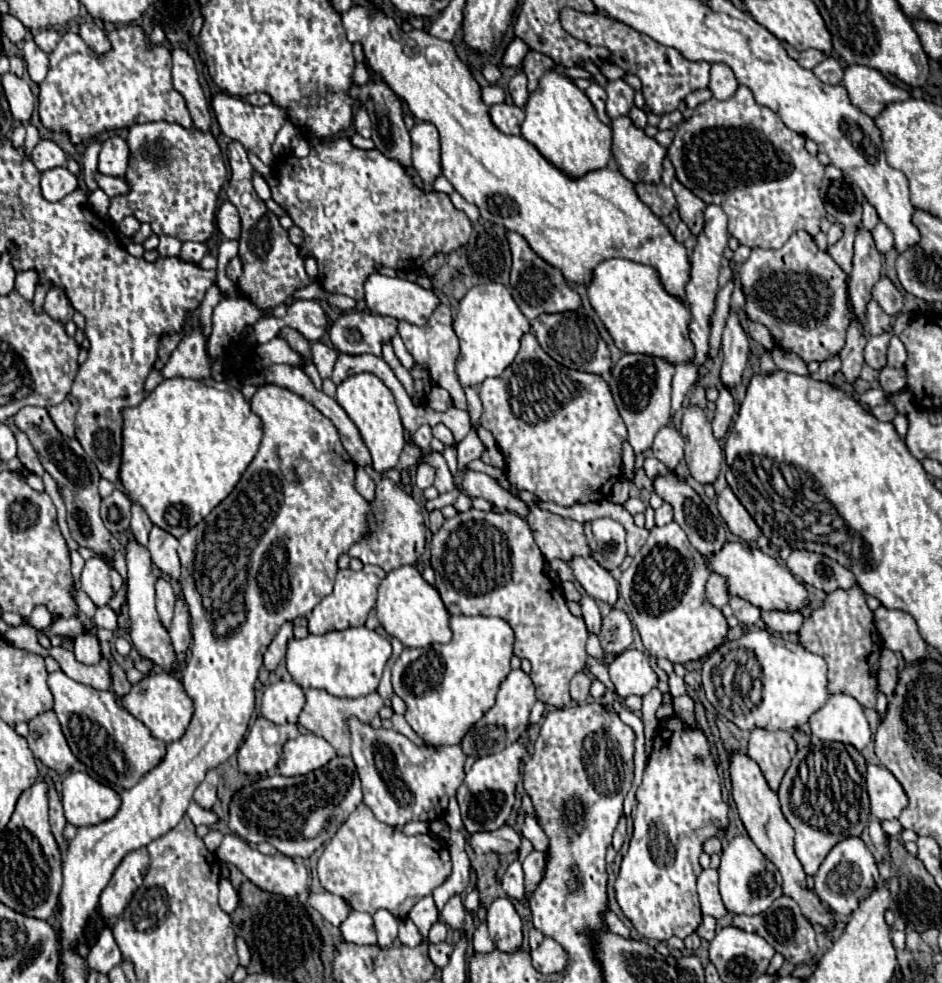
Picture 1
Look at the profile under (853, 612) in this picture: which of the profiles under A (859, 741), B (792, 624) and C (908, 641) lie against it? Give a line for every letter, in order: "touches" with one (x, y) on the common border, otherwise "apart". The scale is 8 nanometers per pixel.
A: touches (851, 697)
B: touches (801, 626)
C: touches (877, 630)

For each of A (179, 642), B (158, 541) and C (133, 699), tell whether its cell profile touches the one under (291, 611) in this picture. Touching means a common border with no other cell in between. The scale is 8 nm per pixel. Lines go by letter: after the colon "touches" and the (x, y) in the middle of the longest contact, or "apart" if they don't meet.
A: touches (190, 622)
B: touches (178, 558)
C: touches (192, 709)

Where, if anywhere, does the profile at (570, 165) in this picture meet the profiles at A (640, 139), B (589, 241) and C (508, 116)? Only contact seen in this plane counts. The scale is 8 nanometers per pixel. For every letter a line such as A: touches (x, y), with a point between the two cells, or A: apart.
A: touches (612, 142)
B: touches (557, 165)
C: touches (522, 121)

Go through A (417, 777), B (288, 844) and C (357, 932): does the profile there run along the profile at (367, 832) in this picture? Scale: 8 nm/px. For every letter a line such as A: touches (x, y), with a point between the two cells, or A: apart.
A: touches (378, 819)
B: touches (342, 822)
C: touches (362, 911)

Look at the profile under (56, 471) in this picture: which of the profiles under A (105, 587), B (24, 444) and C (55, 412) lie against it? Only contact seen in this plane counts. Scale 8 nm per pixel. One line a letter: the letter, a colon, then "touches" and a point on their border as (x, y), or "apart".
A: touches (103, 560)
B: touches (33, 447)
C: touches (56, 427)

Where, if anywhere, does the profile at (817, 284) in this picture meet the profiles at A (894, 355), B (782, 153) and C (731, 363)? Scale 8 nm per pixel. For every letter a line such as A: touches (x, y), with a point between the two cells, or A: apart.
A: apart
B: touches (786, 241)
C: touches (744, 295)

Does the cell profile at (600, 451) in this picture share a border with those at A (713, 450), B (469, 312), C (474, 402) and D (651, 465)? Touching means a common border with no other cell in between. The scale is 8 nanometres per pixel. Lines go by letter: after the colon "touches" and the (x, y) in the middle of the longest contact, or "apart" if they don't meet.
A: apart
B: touches (509, 364)
C: touches (481, 404)
D: apart

